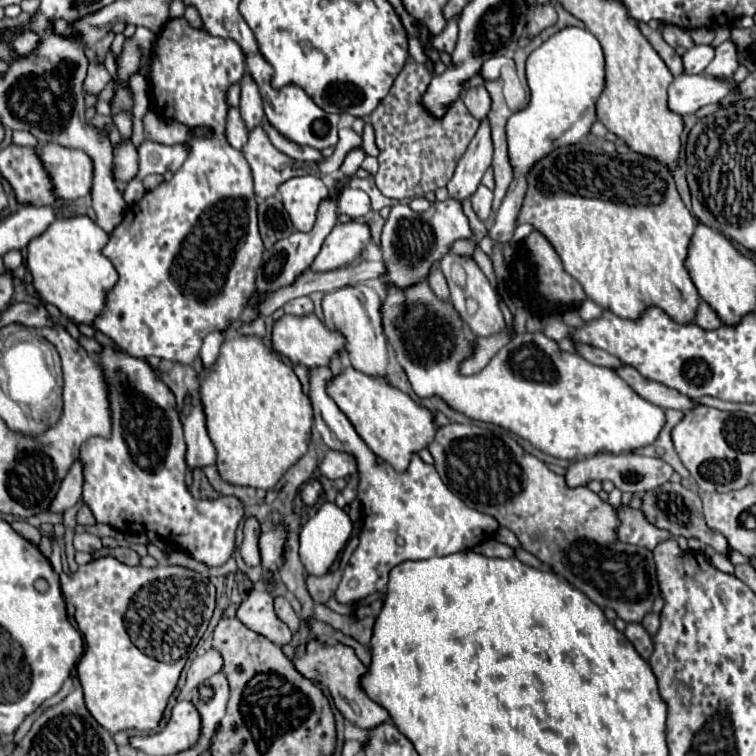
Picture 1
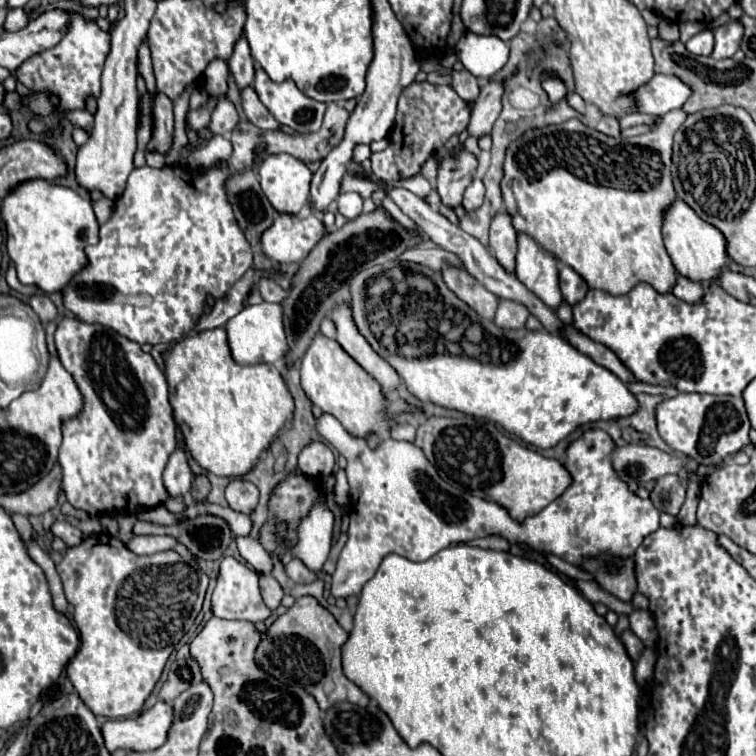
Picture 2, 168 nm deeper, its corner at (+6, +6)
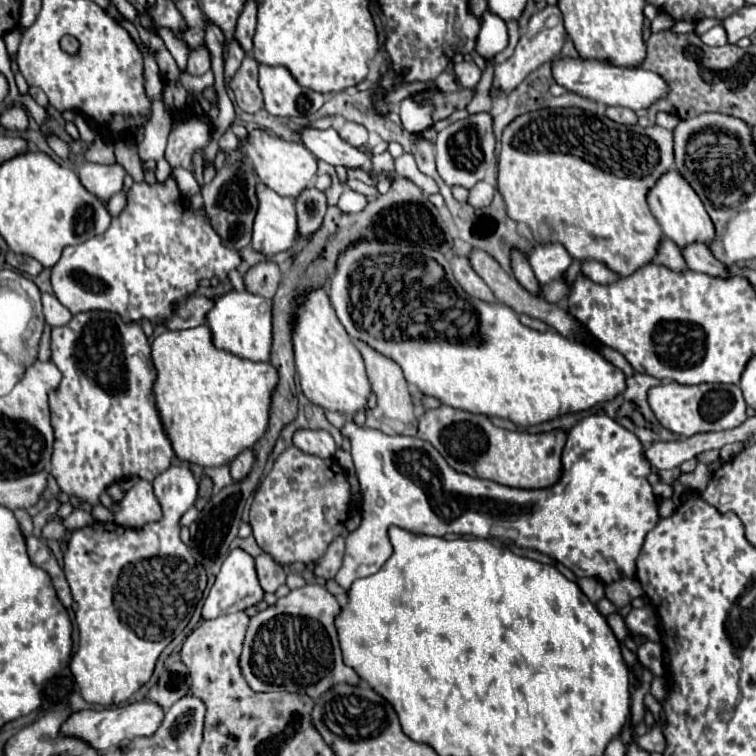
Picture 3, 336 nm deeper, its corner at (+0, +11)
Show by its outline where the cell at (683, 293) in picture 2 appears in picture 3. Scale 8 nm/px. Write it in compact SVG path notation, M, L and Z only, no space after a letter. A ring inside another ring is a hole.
M662 236L660 244L658 244L658 252L656 252L654 262L656 264L664 264L666 268L676 270L676 272L686 270L686 262L684 262L684 258L680 254L680 248L666 236Z

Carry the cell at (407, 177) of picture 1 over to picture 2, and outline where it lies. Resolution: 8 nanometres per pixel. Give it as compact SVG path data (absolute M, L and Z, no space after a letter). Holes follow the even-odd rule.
M414 81L400 93L398 105L404 105L404 109L398 111L394 129L388 135L388 147L380 153L372 153L372 175L384 183L396 183L400 179L410 179L422 171L422 165L438 151L442 149L450 137L460 135L468 121L470 121L470 109L464 99L458 97L458 93L448 85L432 85L428 81Z

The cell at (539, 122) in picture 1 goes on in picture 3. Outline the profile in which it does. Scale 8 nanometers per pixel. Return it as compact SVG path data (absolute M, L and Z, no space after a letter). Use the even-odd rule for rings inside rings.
M518 250L512 252L512 268L514 268L516 280L518 280L530 294L536 294L536 296L538 296L540 290L542 290L542 286L538 284L538 280L534 280L534 272L532 272L526 256L524 256L522 252L518 252Z

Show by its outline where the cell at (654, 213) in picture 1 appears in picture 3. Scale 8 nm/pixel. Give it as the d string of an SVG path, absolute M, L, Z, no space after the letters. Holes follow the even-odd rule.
M540 108L516 116L504 128L498 156L498 192L504 198L508 216L526 224L536 244L558 242L572 258L600 260L616 274L630 276L656 256L662 230L648 210L646 194L660 174L672 166L672 132L658 124L650 128L626 126L580 108Z

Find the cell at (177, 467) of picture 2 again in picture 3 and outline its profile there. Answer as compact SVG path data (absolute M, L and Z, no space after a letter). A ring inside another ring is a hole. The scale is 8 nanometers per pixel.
M170 466L154 478L154 494L162 506L162 518L142 528L124 528L114 522L94 522L72 530L68 552L64 554L64 574L76 602L76 624L80 632L78 650L70 660L70 670L80 692L90 704L122 704L152 676L160 652L188 624L202 592L206 572L192 558L188 546L180 540L180 516L194 504L198 484L184 466Z

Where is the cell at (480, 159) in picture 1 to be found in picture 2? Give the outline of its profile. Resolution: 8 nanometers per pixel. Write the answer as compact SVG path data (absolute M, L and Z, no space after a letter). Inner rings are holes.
M490 81L482 85L480 97L476 99L474 107L472 107L472 119L468 125L468 135L470 137L484 137L488 133L492 133L492 125L502 109L502 85L498 81Z

